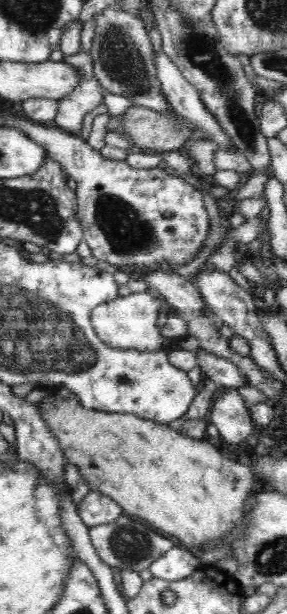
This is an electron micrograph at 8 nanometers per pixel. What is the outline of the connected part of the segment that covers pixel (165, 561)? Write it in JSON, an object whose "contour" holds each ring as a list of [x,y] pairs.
{"contour":[[[182,546],[172,547],[164,556],[152,561],[149,569],[152,576],[169,581],[177,581],[190,576],[200,568],[200,553],[192,552]]]}

